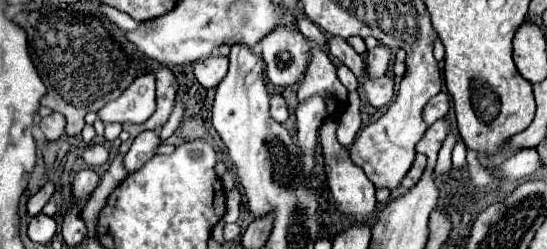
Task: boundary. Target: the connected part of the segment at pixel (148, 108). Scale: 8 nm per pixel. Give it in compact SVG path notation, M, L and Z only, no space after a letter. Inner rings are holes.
M147 72L133 80L133 84L121 94L121 98L105 104L97 114L109 122L145 122L155 110L155 74Z

